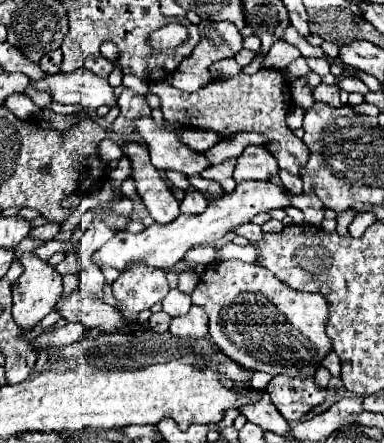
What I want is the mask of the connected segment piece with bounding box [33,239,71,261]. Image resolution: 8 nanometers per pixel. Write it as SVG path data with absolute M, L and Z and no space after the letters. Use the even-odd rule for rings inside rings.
M51 239L51 241L45 241L41 247L37 247L37 249L33 249L33 253L41 259L41 261L47 261L53 253L57 253L57 251L61 251L61 253L67 253L69 251L69 247L71 247L71 243L69 241L65 241L65 243L61 243L61 241L55 241L55 239Z

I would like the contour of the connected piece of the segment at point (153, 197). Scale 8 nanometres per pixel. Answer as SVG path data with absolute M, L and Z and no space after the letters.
M133 141L123 145L123 153L131 163L131 177L139 197L149 209L149 215L155 219L155 223L171 223L179 215L179 201L171 195L161 171L151 167L147 147Z

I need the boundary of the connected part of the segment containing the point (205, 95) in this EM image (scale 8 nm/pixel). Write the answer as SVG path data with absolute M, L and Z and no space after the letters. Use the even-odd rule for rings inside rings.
M259 69L255 75L241 73L231 79L211 81L207 87L195 93L179 91L165 81L151 83L149 91L161 99L163 119L169 125L185 125L185 127L213 131L223 139L243 131L255 131L269 137L267 149L277 159L281 169L293 175L301 175L301 169L307 165L307 159L309 159L307 145L293 135L293 131L287 127L287 121L285 121L287 111L291 107L291 95L289 95L289 81L279 71Z

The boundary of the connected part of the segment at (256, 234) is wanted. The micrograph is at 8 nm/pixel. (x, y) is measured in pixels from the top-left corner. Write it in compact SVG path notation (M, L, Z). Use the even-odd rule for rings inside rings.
M243 223L243 225L237 225L237 227L233 229L233 233L235 233L235 235L243 235L243 237L247 237L251 243L255 243L255 241L259 241L259 239L263 237L261 227L255 225L255 223Z

